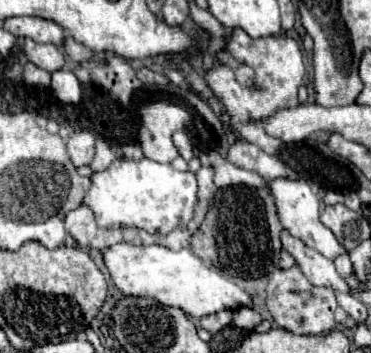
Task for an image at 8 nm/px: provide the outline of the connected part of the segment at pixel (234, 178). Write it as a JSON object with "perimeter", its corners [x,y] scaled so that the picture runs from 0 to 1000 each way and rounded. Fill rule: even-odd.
{"perimeter":[[[582,425],[544,431],[539,459],[544,459],[544,470],[566,470],[577,482],[577,521],[588,533],[604,533],[620,521],[674,521],[685,533],[722,538],[722,516],[706,499],[695,499],[690,487],[631,470],[609,442],[588,436]]]}

